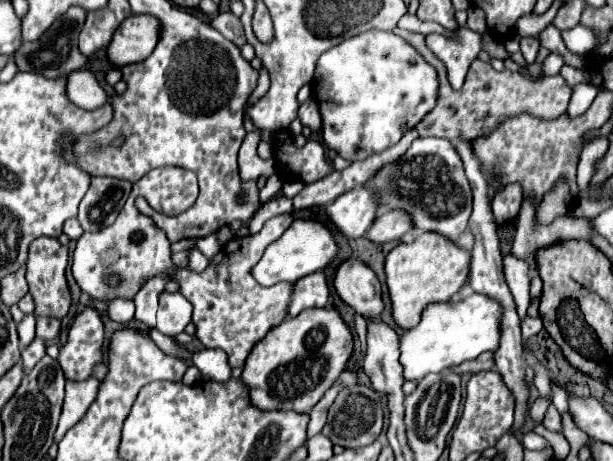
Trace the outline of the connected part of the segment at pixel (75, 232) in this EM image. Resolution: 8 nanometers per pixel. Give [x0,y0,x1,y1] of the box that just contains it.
[64,218,82,240]

